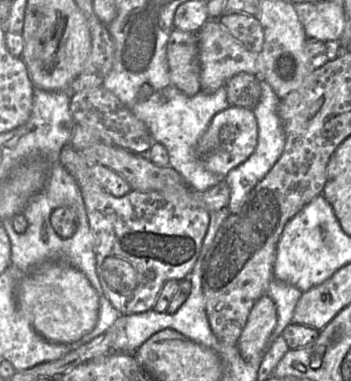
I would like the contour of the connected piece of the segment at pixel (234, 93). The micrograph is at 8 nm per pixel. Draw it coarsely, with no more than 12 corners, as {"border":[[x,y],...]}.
{"border":[[259,76],[232,77],[225,85],[230,107],[253,111],[262,94]]}

